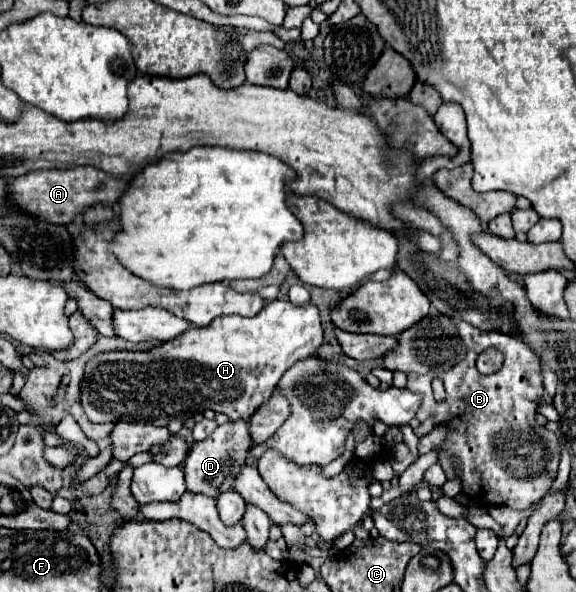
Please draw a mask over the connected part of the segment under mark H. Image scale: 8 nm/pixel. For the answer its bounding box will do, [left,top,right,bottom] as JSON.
[80,301,324,427]

